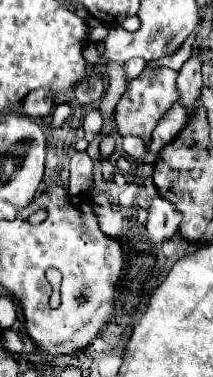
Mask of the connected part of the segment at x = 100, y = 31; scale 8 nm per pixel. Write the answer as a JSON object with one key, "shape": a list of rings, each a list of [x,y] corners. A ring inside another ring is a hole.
{"shape":[[[88,17],[88,29],[90,29],[90,43],[102,43],[104,37],[108,35],[108,25],[104,25],[102,21],[96,21],[94,17]]]}

